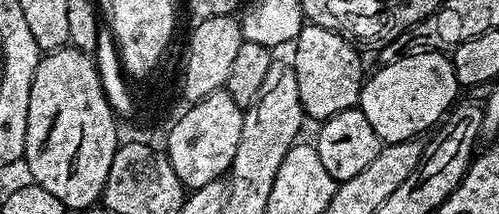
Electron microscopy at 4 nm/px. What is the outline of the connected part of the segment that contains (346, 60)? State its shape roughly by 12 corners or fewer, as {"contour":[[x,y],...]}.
{"contour":[[305,23],[290,63],[305,117],[359,105],[353,41]]}

